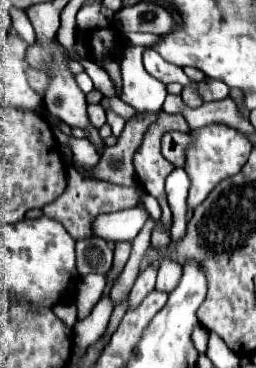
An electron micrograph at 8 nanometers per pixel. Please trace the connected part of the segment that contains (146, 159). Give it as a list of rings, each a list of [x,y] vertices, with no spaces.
[[[159,111],[159,117],[149,125],[149,129],[145,131],[143,135],[143,141],[141,145],[135,149],[133,153],[133,167],[135,167],[135,177],[137,177],[137,183],[149,193],[153,195],[159,205],[161,205],[161,219],[159,219],[159,225],[169,225],[171,223],[171,209],[167,205],[167,195],[165,195],[165,179],[167,175],[175,169],[173,163],[169,163],[163,155],[161,155],[161,137],[167,133],[167,131],[181,131],[181,133],[187,133],[189,131],[189,125],[187,121],[183,119],[183,115],[169,115],[165,111]]]

